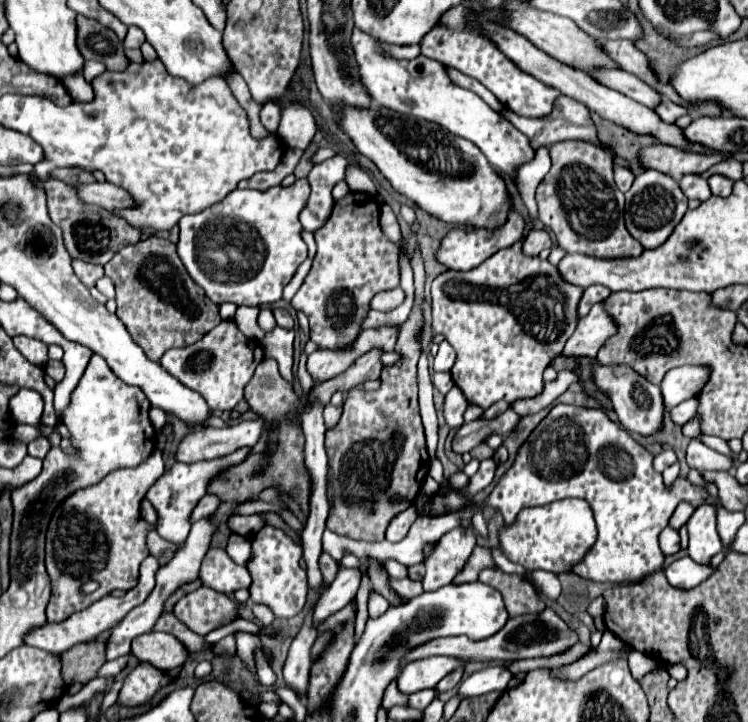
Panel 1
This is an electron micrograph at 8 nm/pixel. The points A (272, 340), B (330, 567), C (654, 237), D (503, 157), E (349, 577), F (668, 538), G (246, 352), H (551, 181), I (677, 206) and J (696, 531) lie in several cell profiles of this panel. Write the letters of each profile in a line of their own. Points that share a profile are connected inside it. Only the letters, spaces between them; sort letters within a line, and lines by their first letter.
A
B
C I
D
E
F
G
H
J

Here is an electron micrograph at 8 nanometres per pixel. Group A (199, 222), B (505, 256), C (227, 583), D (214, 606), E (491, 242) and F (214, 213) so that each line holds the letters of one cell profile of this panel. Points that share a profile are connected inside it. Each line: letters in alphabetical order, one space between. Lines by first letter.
A F
B
C
D
E

